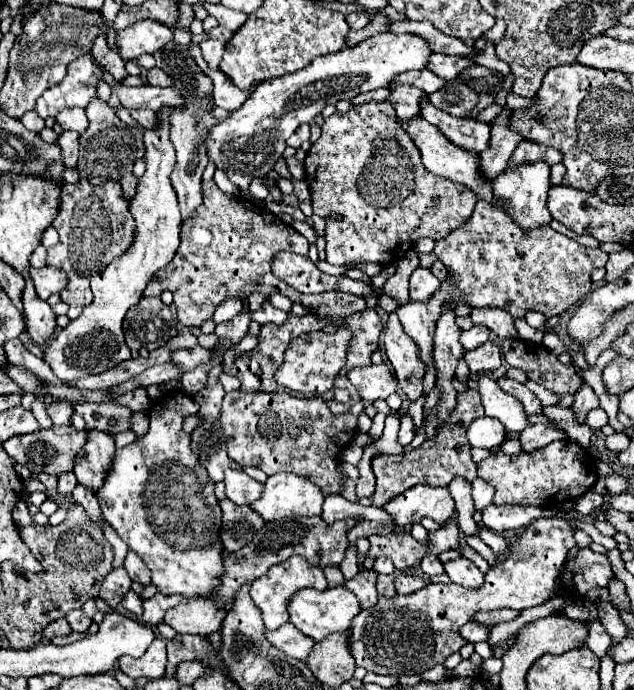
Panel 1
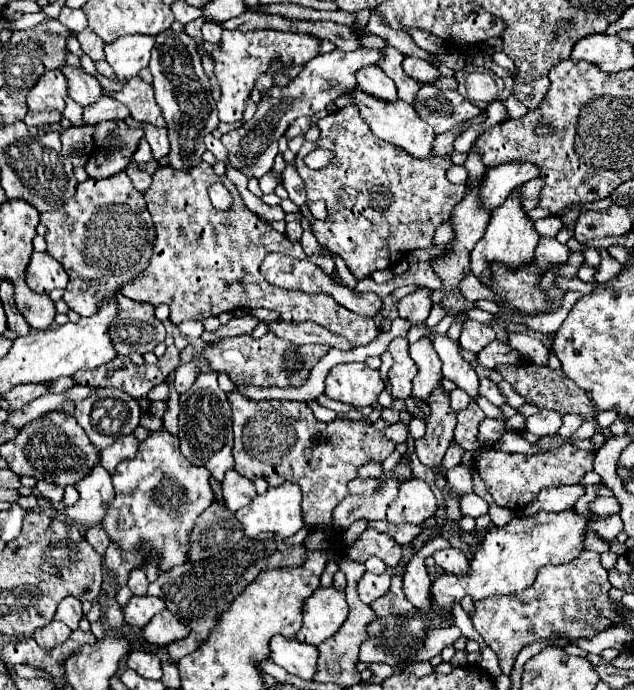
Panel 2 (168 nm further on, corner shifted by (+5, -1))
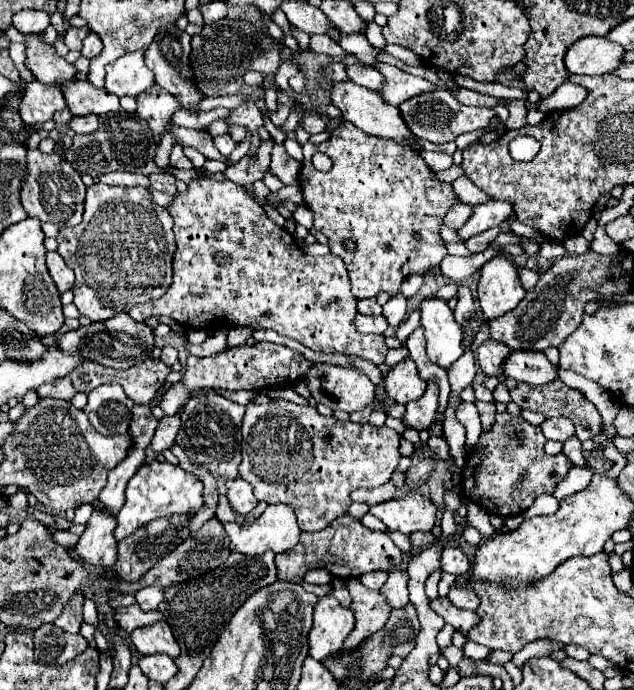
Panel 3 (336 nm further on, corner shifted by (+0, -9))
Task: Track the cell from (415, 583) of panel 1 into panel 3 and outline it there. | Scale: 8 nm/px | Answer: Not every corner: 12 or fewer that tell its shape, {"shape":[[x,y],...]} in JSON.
{"shape":[[449,599],[431,601],[431,609],[457,631],[479,623],[475,611],[457,609]]}

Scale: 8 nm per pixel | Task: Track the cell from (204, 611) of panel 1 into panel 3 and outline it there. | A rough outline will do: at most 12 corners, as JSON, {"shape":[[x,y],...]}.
{"shape":[[165,621],[139,627],[131,641],[141,655],[179,655]]}

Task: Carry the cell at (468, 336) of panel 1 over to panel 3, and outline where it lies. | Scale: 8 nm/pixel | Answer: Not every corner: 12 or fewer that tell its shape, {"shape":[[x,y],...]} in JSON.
{"shape":[[487,339],[477,349],[477,363],[487,377],[503,373],[513,351]]}

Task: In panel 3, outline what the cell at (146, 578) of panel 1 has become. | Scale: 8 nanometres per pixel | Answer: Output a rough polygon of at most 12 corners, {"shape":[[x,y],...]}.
{"shape":[[143,587],[135,599],[143,611],[153,611],[163,599],[161,587]]}

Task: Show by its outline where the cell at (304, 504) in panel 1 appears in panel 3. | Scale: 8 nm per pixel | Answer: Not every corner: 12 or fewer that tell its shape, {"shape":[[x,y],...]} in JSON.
{"shape":[[289,505],[247,523],[225,523],[229,551],[283,553],[301,529]]}

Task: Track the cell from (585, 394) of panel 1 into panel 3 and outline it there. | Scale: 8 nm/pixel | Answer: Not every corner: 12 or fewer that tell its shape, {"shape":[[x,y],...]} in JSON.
{"shape":[[565,441],[563,453],[573,467],[583,467],[585,457],[581,441]]}

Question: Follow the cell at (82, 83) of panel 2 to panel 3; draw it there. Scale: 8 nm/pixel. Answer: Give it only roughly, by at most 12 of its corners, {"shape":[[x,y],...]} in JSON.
{"shape":[[25,41],[25,67],[53,85],[75,79],[75,67],[41,41]]}

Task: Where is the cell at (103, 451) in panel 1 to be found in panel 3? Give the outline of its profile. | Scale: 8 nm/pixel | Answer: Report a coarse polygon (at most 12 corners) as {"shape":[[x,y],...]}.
{"shape":[[95,507],[75,547],[89,567],[117,561],[117,519]]}

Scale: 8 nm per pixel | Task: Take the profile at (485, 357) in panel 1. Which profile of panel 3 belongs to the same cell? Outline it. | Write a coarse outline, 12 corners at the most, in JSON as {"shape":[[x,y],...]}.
{"shape":[[513,351],[503,371],[527,385],[557,379],[543,351]]}

